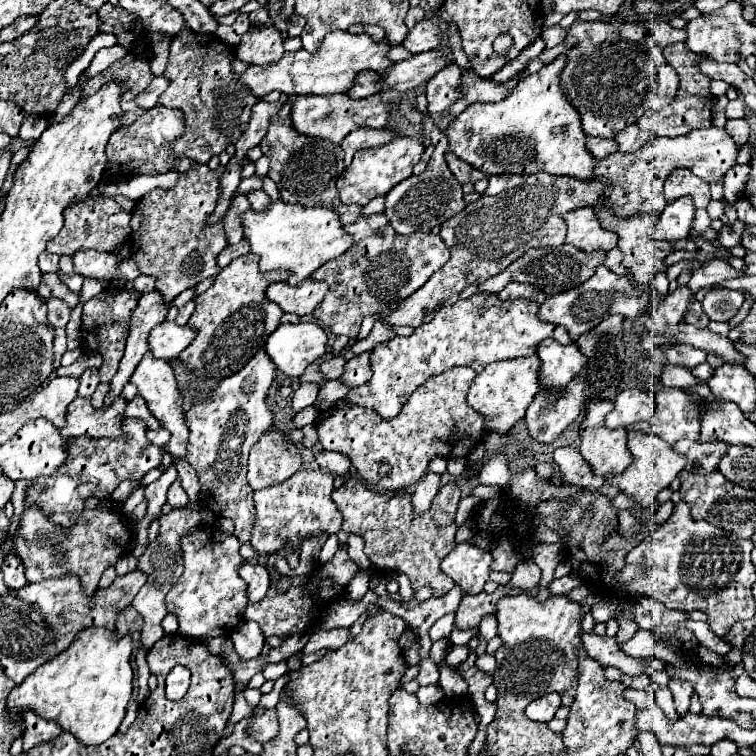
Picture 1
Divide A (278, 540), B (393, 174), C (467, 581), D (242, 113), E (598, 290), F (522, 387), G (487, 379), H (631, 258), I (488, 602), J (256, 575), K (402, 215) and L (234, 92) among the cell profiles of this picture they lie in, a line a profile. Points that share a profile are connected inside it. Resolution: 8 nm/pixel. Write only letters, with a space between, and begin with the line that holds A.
A
B
C
D L
E
F G
H
I
J
K

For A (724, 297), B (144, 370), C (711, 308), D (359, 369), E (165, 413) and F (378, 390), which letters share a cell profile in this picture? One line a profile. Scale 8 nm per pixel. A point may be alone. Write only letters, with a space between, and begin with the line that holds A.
A C
B E
D
F

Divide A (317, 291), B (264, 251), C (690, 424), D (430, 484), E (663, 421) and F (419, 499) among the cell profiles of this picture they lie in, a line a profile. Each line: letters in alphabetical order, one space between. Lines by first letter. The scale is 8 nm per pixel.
A
B
C E
D F

